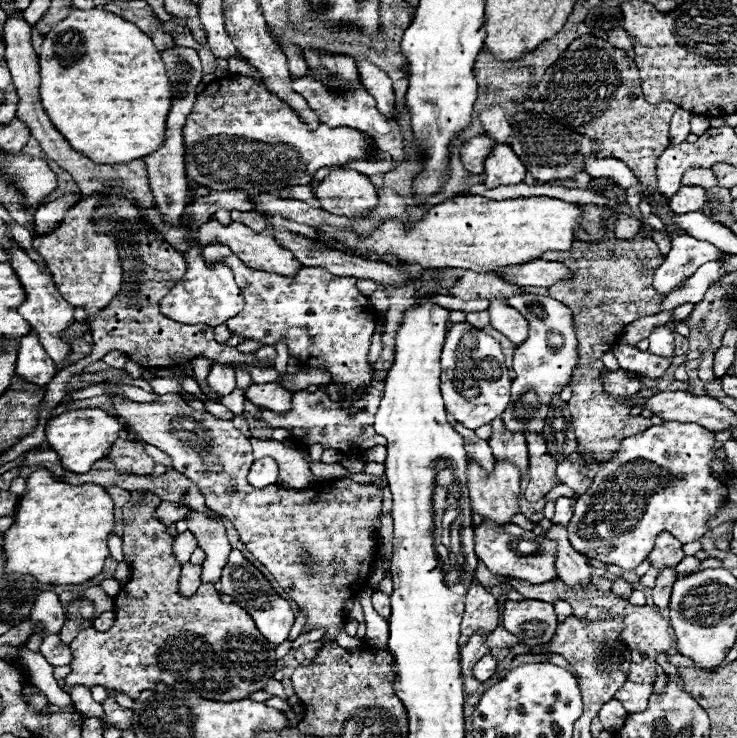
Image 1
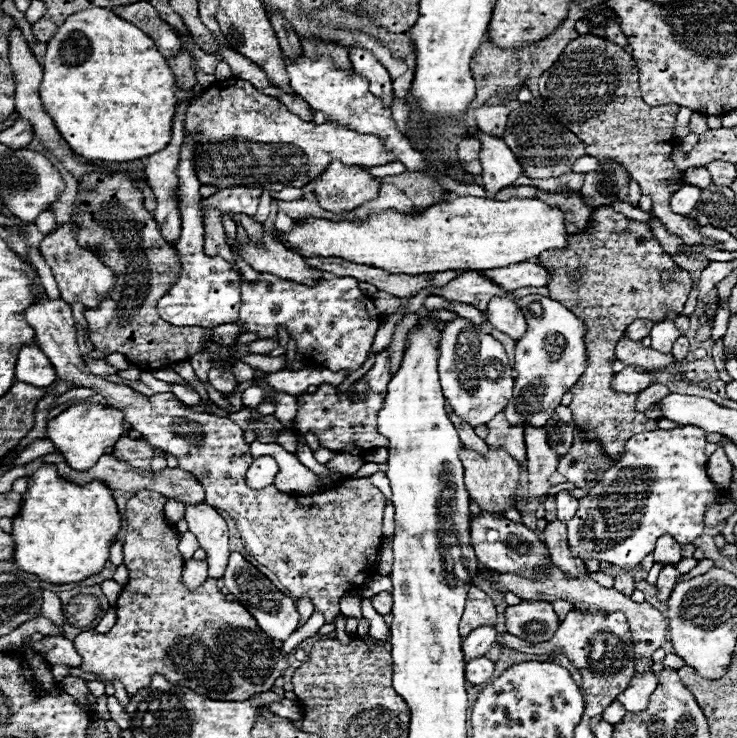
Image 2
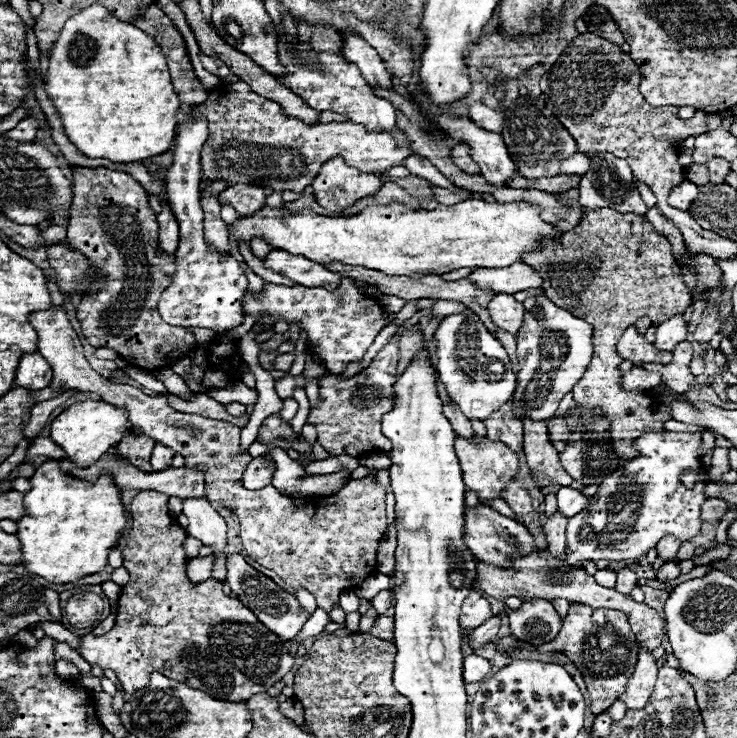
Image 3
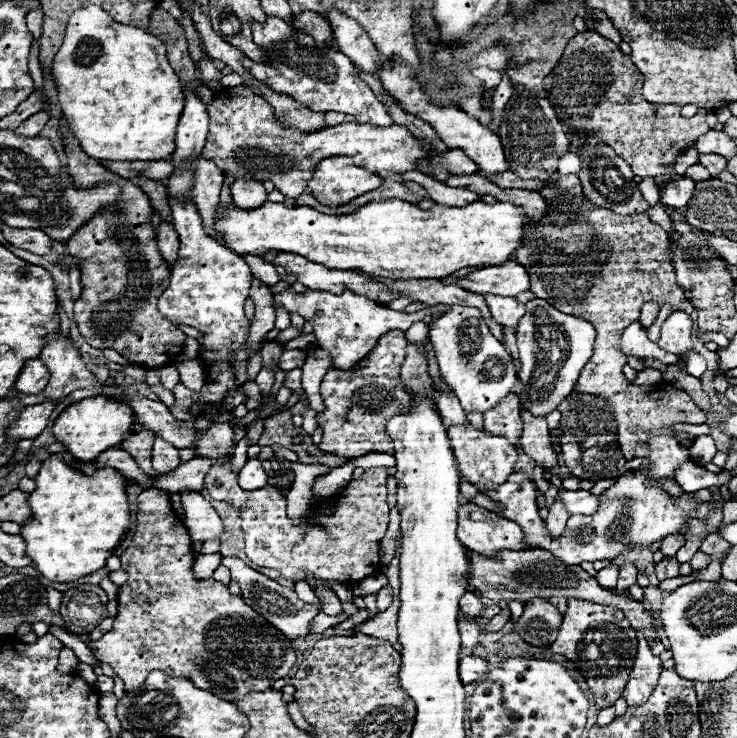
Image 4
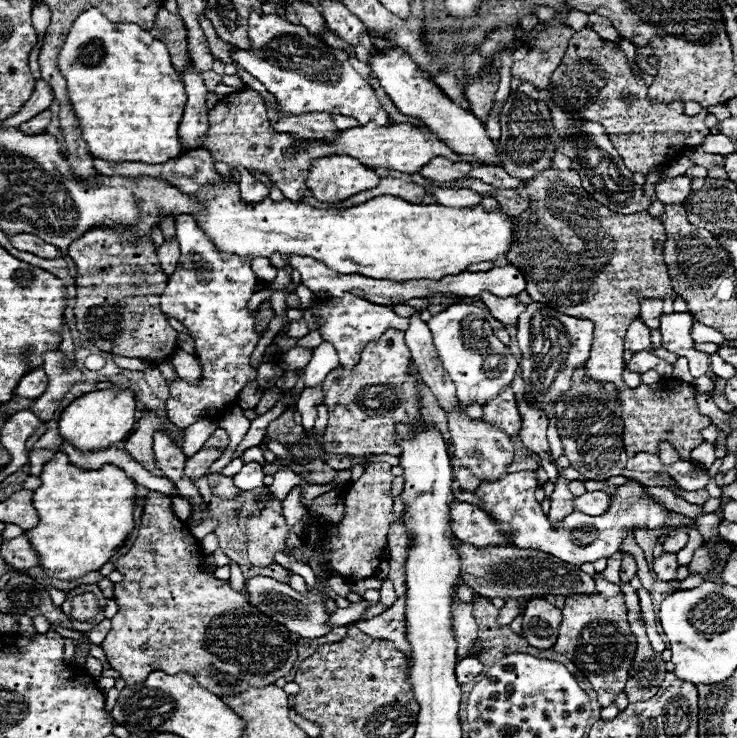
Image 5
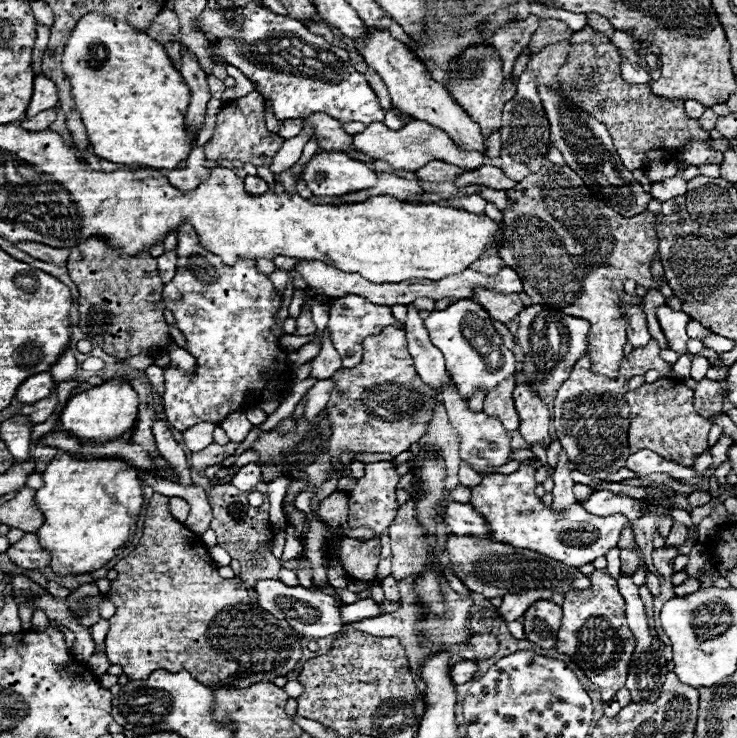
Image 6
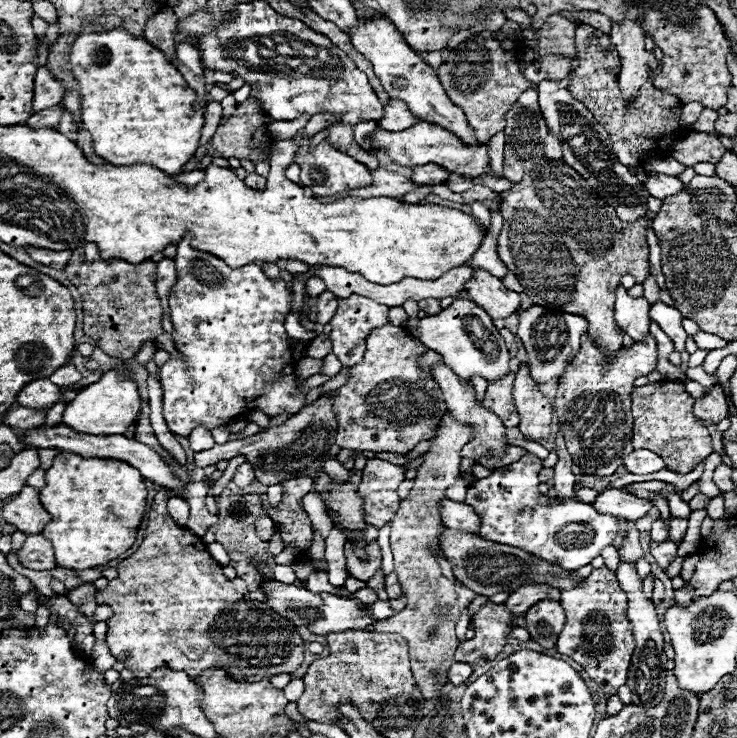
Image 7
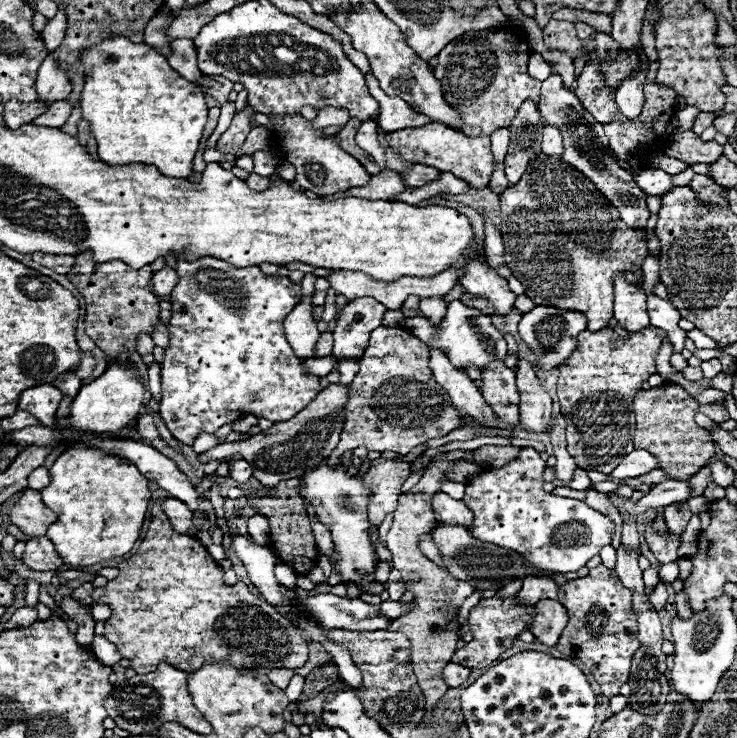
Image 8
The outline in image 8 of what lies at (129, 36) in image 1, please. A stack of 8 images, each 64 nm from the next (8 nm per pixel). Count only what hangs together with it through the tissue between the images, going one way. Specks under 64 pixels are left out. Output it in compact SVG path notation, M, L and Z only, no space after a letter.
M112 36L84 48L78 66L84 72L84 90L80 100L82 118L90 124L102 162L110 166L152 164L170 178L188 178L192 174L192 160L208 118L208 106L200 86L186 82L168 66L166 56L158 54L152 46L130 42L124 36Z

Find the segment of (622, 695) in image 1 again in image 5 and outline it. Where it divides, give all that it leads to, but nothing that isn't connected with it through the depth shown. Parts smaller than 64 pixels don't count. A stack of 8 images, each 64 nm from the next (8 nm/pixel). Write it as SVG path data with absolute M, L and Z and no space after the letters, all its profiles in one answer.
M624 584L622 592L626 596L630 628L638 638L638 648L636 648L636 656L634 656L634 662L630 668L630 678L628 678L626 688L624 688L628 700L634 704L634 702L652 698L658 692L658 686L660 686L660 680L664 678L666 668L664 668L662 656L650 648L646 628L640 622L640 616L636 614L636 612L640 612L636 590L630 584Z

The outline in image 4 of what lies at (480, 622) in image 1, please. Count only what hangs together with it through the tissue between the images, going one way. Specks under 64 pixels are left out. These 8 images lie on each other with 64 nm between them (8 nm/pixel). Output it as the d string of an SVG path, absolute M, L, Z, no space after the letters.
M466 592L466 596L462 596L462 600L460 600L460 612L464 616L468 616L470 620L478 620L484 612L484 604L482 604L480 596L474 592Z

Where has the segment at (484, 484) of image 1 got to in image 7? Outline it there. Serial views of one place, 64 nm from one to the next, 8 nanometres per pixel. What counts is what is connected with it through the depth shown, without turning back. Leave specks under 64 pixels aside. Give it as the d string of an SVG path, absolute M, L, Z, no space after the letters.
M438 364L434 368L434 380L440 384L442 388L442 394L444 394L444 400L448 404L448 412L462 424L470 426L474 430L474 438L462 448L462 458L472 458L472 460L478 460L482 456L504 456L504 450L506 450L506 444L504 444L504 424L502 420L494 414L494 412L488 412L484 406L476 404L476 396L474 396L474 388L470 384L464 384L446 364Z

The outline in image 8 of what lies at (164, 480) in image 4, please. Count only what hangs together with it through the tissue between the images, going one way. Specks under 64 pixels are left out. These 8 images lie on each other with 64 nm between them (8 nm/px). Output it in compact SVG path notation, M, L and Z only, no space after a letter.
M330 384L322 392L318 392L316 400L308 404L302 412L298 412L292 420L278 422L268 430L262 430L256 436L250 436L242 442L224 442L208 452L198 454L198 462L206 464L210 460L230 460L234 454L240 454L248 464L254 468L254 478L262 482L262 486L276 486L280 480L288 478L300 478L304 472L316 468L322 460L326 460L332 450L336 448L344 424L342 408L346 404L348 386L342 384Z

